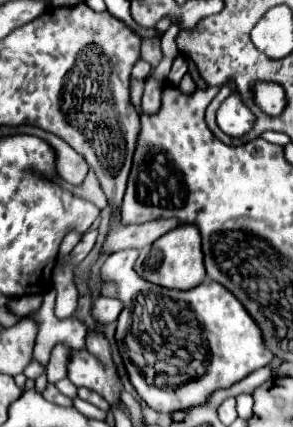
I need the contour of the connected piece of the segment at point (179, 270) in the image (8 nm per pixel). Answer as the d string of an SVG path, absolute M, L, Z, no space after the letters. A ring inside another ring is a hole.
M179 226L167 234L163 234L159 240L155 240L155 244L141 250L139 270L141 270L143 278L147 278L149 282L163 286L163 288L191 290L193 286L201 284L205 280L205 268L203 268L199 230L195 226Z

